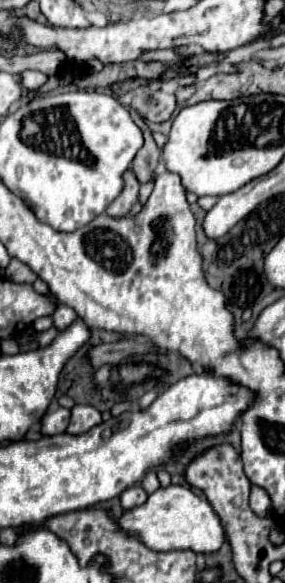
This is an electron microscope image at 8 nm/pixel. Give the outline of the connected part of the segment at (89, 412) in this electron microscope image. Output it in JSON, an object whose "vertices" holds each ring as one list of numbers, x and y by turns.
{"vertices":[[77,404,73,406,71,410,71,424,67,428,69,434,83,434,91,428,95,428,97,424,101,424,103,418,101,418,101,412,95,408,95,406,89,406,89,404]]}

